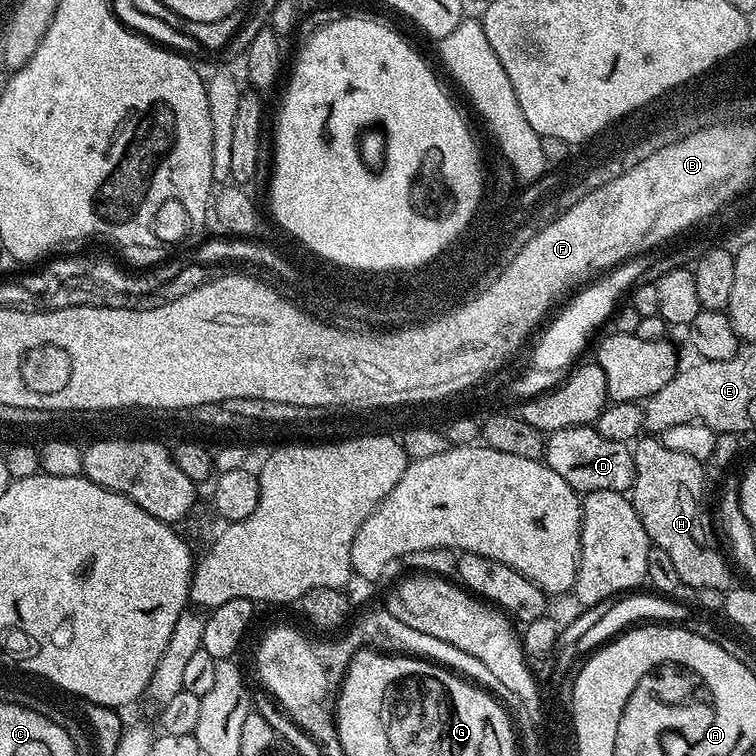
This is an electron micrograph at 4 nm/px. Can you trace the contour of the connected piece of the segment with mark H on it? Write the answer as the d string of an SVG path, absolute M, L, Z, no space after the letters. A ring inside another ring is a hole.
M659 438L648 439L652 440L641 439L632 453L636 480L630 489L630 499L649 541L666 550L678 569L681 585L689 584L693 590L709 588L727 592L734 584L734 568L722 544L720 549L716 541L714 516L708 513L708 496L704 493L705 465L690 458L690 454L669 450Z

